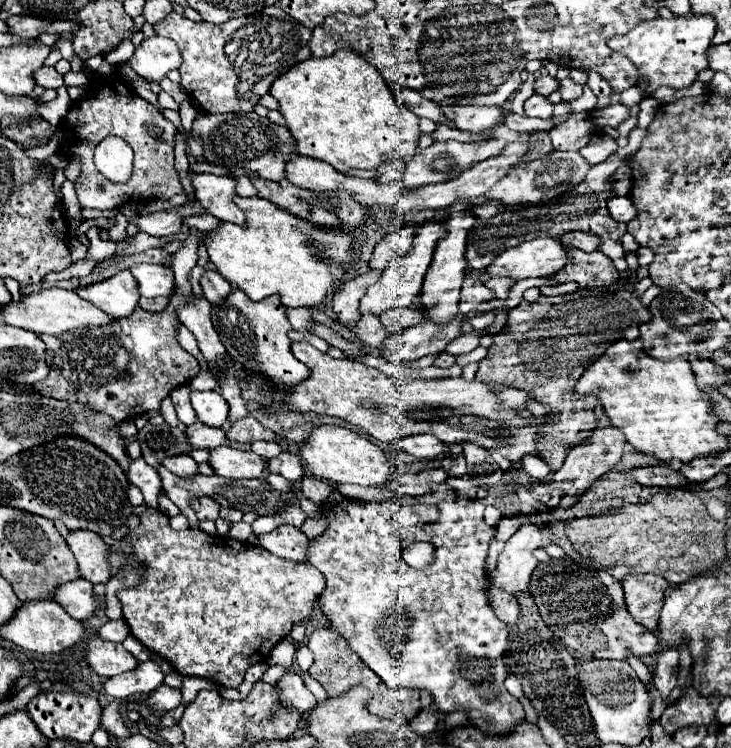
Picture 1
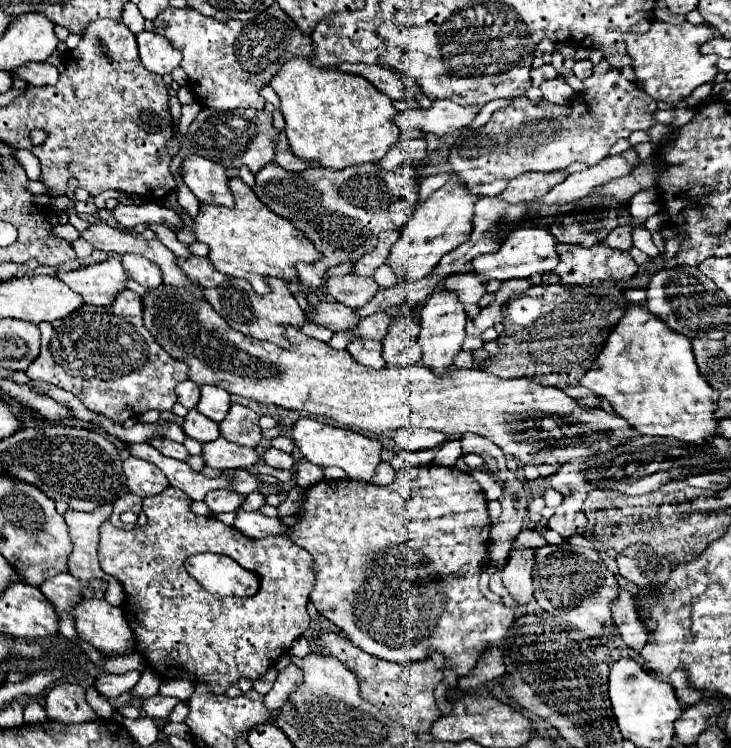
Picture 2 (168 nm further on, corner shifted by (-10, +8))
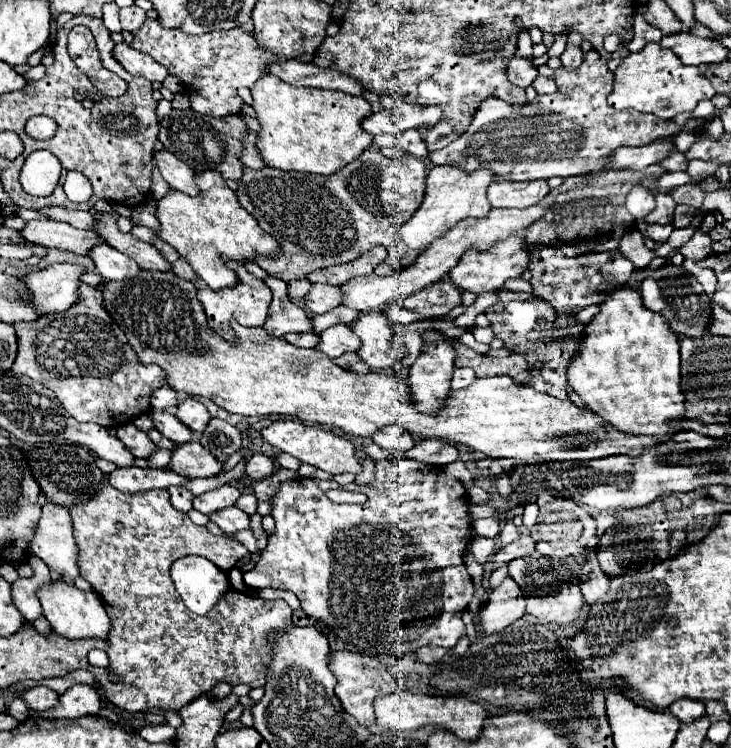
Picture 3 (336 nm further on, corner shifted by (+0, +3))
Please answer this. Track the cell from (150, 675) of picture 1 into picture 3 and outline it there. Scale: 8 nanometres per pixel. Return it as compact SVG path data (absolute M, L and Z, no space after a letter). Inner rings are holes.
M74 685L64 695L60 695L60 703L56 709L48 709L44 713L30 711L30 717L44 719L78 719L86 715L98 715L100 711L100 693L92 685Z

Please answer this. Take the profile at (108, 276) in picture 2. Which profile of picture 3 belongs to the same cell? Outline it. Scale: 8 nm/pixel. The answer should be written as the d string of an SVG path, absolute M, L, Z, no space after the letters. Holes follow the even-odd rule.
M50 265L42 271L26 275L24 285L30 291L30 299L42 313L60 313L72 307L80 299L80 285L86 267L78 265Z

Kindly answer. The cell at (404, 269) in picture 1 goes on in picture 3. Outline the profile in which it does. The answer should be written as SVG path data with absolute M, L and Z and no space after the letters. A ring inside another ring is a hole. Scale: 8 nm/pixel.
M442 165L434 167L426 179L426 193L422 205L410 217L408 223L400 227L400 239L408 249L424 249L434 239L446 235L458 221L466 217L486 217L492 209L486 199L486 189L492 183L492 171L480 169L474 173L464 173L456 167Z

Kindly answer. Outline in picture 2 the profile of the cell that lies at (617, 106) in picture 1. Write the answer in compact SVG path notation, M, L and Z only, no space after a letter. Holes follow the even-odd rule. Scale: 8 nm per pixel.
M602 60L594 66L594 74L588 80L584 80L584 90L576 96L574 104L556 106L546 100L534 104L528 98L512 98L508 106L502 106L492 114L486 126L482 126L476 132L460 134L454 148L450 150L448 162L454 166L454 174L458 174L464 180L466 188L472 190L472 194L498 196L508 180L524 172L558 172L568 168L572 162L584 162L588 166L600 162L604 156L608 156L610 148L620 138L618 132L622 132L622 138L628 138L634 130L648 132L656 124L656 110L658 104L652 102L648 94L642 94L642 90L636 88L630 80L626 80L620 70Z

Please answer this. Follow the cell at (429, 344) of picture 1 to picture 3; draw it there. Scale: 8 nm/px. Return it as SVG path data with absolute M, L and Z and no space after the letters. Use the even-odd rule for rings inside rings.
M382 311L362 313L352 329L362 339L362 347L358 349L360 359L366 361L372 369L388 371L406 355L404 351L392 347L392 321Z

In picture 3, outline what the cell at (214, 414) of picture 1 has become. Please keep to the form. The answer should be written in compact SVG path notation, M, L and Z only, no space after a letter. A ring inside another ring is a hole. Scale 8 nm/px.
M186 397L180 405L178 405L178 413L176 417L188 425L192 431L196 433L202 433L208 425L208 421L212 419L212 415L208 413L208 409L194 397Z

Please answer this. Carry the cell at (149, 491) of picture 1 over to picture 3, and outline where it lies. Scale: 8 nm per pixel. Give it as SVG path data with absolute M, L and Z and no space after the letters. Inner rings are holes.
M126 467L114 469L108 475L108 483L122 493L142 493L150 489L166 489L170 485L186 485L190 479L178 475L174 471L164 469L140 469L140 467Z

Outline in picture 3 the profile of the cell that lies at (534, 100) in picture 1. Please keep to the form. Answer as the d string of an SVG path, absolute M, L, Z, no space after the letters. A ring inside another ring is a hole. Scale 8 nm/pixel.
M542 75L532 83L532 87L536 89L538 95L544 95L544 93L558 93L558 87L556 87L554 79L548 79L548 77L542 77Z

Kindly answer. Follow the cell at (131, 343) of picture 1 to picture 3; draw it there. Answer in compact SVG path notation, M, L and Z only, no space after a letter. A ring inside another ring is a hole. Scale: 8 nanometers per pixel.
M82 285L80 301L58 315L42 315L32 323L14 323L18 333L18 357L12 365L16 375L28 375L54 391L56 399L76 421L94 421L102 427L120 427L130 419L150 411L150 395L166 385L166 373L158 365L142 365L134 349L126 343L124 331L114 323L104 307L104 297L98 287Z

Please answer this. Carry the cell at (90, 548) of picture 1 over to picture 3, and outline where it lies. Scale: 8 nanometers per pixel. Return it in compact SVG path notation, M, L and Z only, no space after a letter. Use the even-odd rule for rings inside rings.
M46 503L42 507L42 517L38 521L38 529L36 529L36 537L30 543L30 551L32 555L40 557L50 571L54 571L60 579L78 579L80 571L78 571L78 545L74 539L74 523L70 519L70 513L66 507L54 505L54 503Z

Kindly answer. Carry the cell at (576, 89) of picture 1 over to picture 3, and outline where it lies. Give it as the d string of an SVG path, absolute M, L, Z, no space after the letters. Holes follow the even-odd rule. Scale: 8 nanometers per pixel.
M568 45L566 51L560 55L562 67L568 67L568 69L578 67L578 65L582 63L582 55L584 55L584 53L580 51L580 47L572 47L572 45Z

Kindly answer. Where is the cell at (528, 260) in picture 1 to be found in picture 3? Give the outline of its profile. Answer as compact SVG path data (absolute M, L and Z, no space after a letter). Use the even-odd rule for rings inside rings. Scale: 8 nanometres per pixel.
M510 237L510 239L504 239L496 245L492 245L486 251L476 251L476 249L466 251L462 255L462 259L458 261L458 265L450 271L450 279L456 287L460 287L464 291L472 291L472 293L498 291L498 289L502 289L502 283L506 279L522 277L522 273L528 269L530 259L532 259L532 251L528 249L526 241L520 237Z

